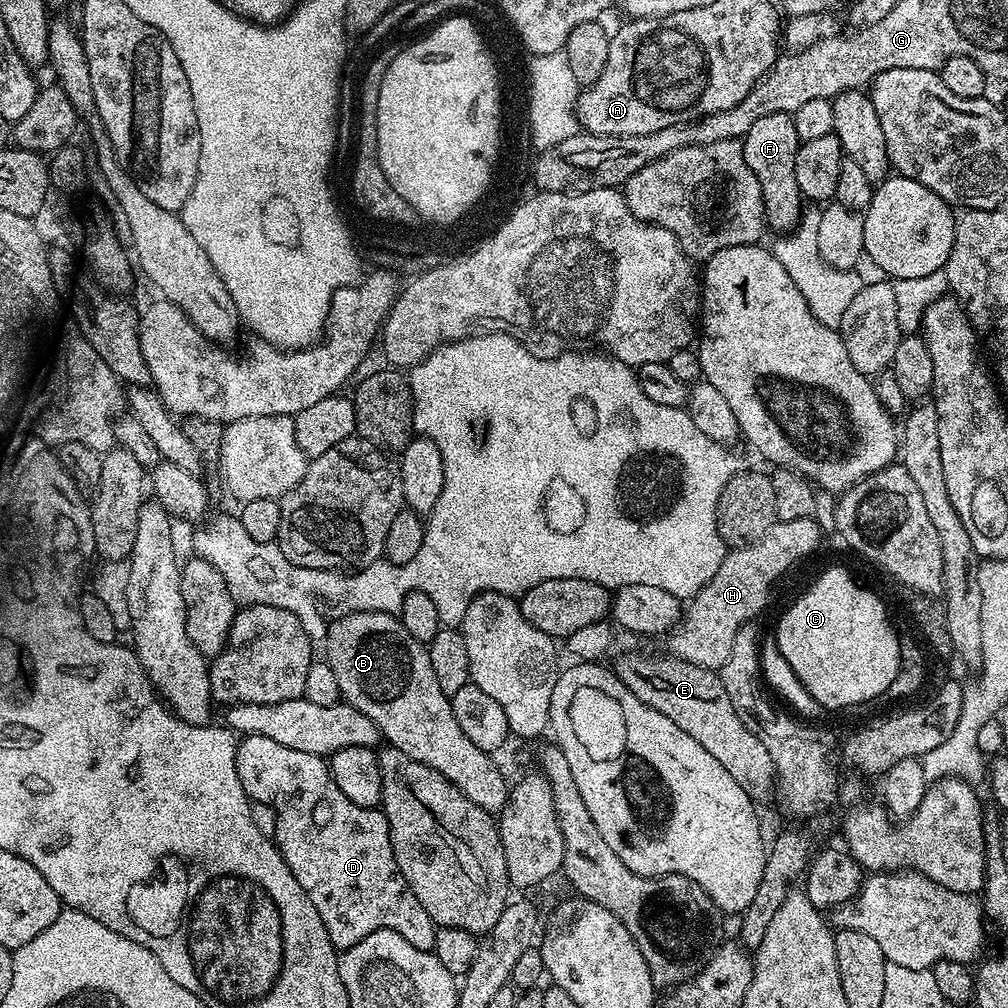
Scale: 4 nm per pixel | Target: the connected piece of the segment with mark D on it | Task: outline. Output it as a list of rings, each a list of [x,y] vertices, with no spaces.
[[[262,734],[245,736],[237,743],[236,765],[249,800],[274,810],[274,843],[294,878],[298,878],[298,886],[306,890],[306,898],[314,902],[314,910],[318,910],[318,918],[322,918],[322,926],[326,926],[326,934],[330,934],[330,942],[336,949],[354,946],[362,942],[366,934],[385,928],[402,934],[402,938],[418,946],[418,950],[432,951],[437,926],[399,872],[394,846],[390,846],[390,826],[380,808],[363,808],[350,802],[350,798],[338,790],[338,782],[334,782],[325,757],[282,746],[274,742],[274,738],[264,738]]]

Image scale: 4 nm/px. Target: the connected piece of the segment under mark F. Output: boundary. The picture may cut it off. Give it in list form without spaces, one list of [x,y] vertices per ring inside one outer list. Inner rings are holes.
[[[786,112],[766,114],[766,118],[758,118],[754,126],[742,138],[746,166],[754,170],[762,188],[764,203],[764,222],[773,233],[783,234],[792,231],[800,222],[802,215],[802,197],[798,190],[798,182],[794,178],[794,158],[802,141],[798,138],[798,130],[794,130],[791,115]]]

